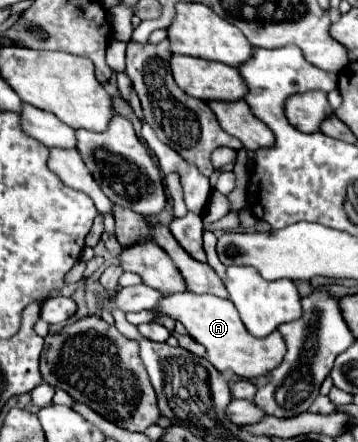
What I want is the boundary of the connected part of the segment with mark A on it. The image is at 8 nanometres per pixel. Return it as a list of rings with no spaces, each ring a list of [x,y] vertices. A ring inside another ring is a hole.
[[[191,291],[173,293],[169,297],[163,297],[151,311],[127,313],[127,321],[133,325],[153,323],[157,315],[167,315],[173,321],[179,321],[189,331],[189,335],[207,349],[205,359],[221,373],[229,371],[243,379],[255,379],[277,367],[285,357],[283,337],[279,333],[269,335],[267,339],[255,339],[253,335],[249,335],[239,319],[235,305],[229,299],[221,299],[215,295],[195,295]]]

